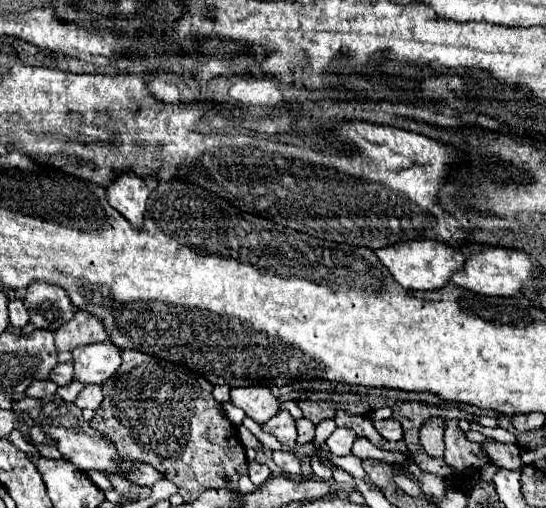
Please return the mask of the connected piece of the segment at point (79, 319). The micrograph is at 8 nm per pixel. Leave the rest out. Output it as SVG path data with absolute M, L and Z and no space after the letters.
M76 311L66 325L54 331L54 339L58 351L72 351L78 345L108 341L108 333L104 331L102 321L86 311Z

